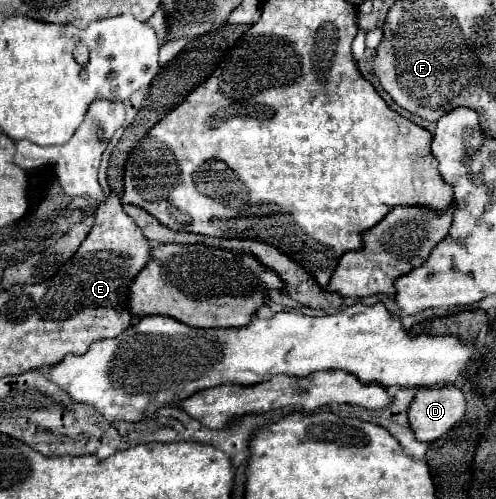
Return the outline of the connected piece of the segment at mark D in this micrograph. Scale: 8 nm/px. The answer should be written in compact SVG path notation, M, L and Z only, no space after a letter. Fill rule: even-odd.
M457 386L419 388L409 406L409 424L421 442L435 442L467 412L465 394Z

